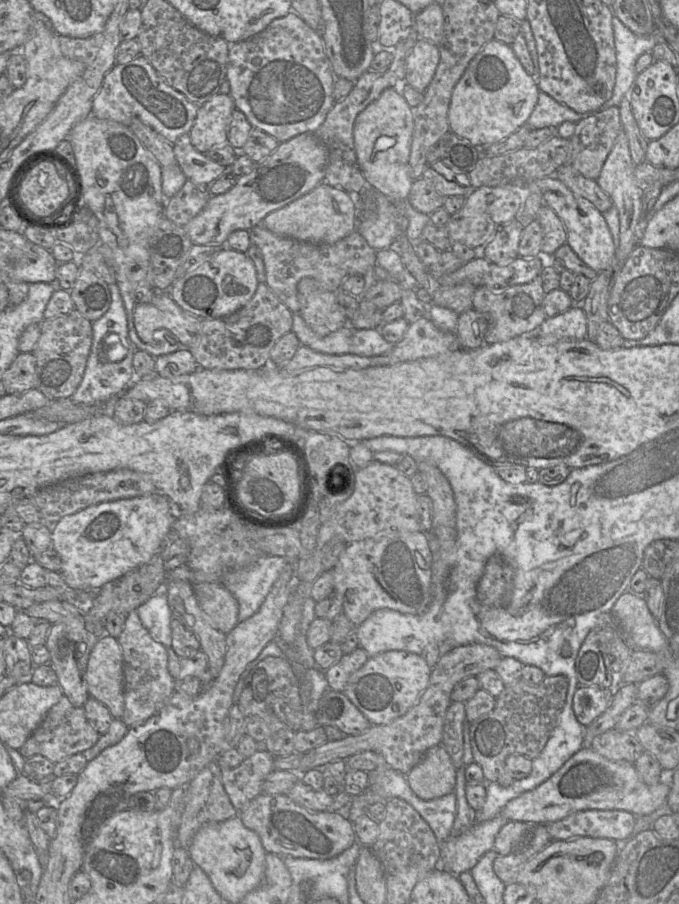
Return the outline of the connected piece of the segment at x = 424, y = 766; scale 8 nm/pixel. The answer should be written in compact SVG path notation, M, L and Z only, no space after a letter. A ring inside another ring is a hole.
M439 744L429 748L421 761L406 775L411 790L423 800L453 793L456 771L449 754Z

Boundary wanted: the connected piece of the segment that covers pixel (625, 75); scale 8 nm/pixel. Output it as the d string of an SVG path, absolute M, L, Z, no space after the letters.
M615 15L612 17L612 26L616 51L616 80L611 98L600 110L619 107L637 77L635 66L638 58L643 53L651 53L654 46L663 40L659 33L647 36L633 33Z

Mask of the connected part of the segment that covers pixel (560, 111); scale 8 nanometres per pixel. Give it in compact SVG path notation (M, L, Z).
M539 90L538 101L527 120L527 124L531 129L557 128L565 121L577 123L586 117L587 113L577 113L570 107L557 102L547 93Z

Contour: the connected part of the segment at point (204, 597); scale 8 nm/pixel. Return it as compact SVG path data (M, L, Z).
M194 583L193 591L200 607L219 631L228 634L238 624L238 601L223 585Z

